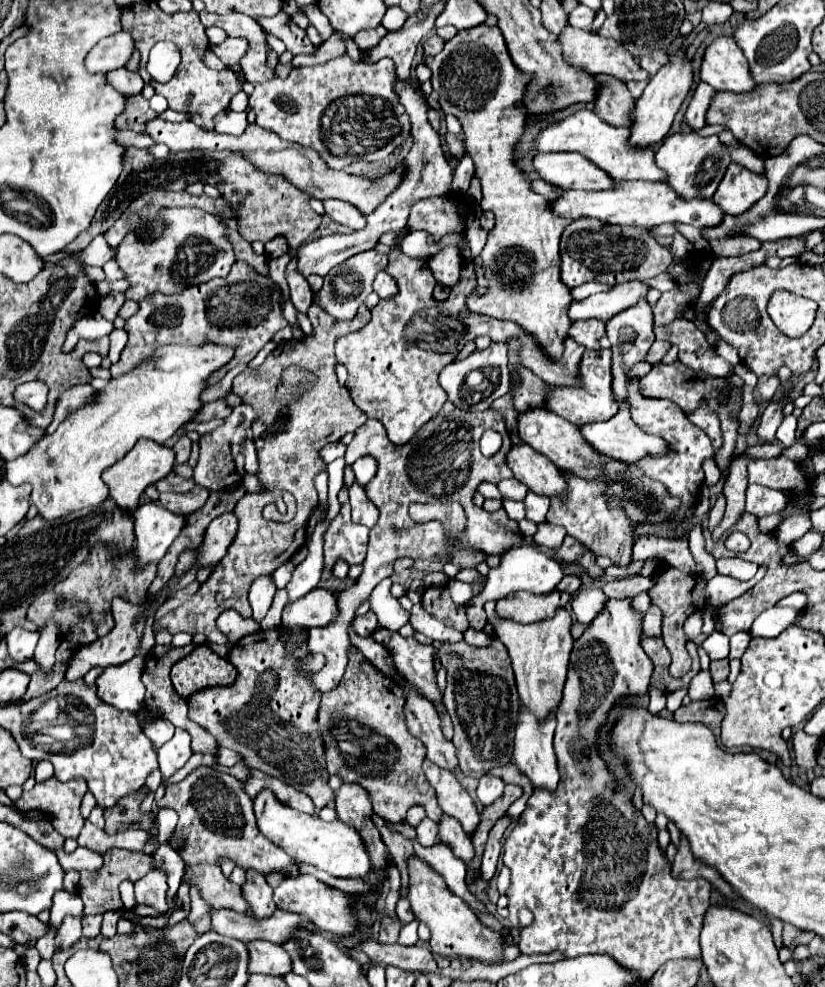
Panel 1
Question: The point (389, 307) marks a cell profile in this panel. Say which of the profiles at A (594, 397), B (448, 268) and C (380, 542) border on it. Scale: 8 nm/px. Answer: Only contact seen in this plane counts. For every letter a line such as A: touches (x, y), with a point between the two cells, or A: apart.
A: touches (577, 373)
B: touches (430, 270)
C: touches (416, 431)

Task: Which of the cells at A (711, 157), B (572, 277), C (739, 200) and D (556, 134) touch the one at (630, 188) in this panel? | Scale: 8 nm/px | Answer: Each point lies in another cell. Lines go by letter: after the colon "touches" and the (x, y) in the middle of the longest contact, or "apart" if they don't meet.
A: touches (680, 195)
B: touches (610, 223)
C: touches (718, 206)
D: touches (639, 179)

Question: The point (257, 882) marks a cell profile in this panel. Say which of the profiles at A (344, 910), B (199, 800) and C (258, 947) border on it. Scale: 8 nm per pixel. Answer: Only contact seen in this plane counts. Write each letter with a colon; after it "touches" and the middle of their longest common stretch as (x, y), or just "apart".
A: touches (273, 900)
B: touches (256, 870)
C: apart

